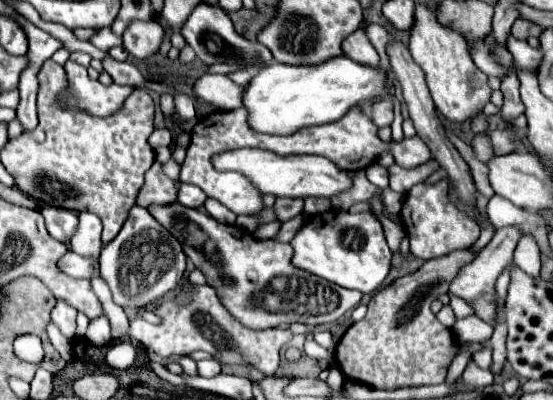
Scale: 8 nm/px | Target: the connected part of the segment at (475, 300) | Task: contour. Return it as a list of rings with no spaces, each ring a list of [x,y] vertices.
[[[501,228],[499,232],[495,232],[493,240],[481,250],[481,254],[477,256],[477,260],[473,260],[473,264],[467,264],[459,274],[457,274],[457,280],[453,280],[453,284],[449,286],[449,292],[467,300],[473,308],[475,308],[475,314],[493,324],[493,314],[495,314],[495,304],[493,304],[493,284],[497,280],[497,276],[503,272],[505,264],[511,264],[513,262],[513,250],[517,246],[521,238],[521,232],[517,232],[517,228]]]

